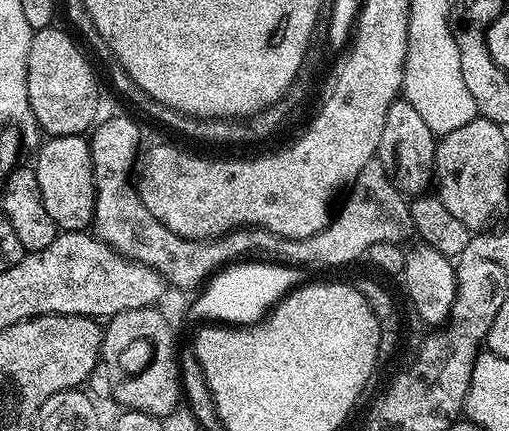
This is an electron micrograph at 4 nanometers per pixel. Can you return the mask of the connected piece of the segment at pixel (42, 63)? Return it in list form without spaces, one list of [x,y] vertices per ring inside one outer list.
[[[57,28],[38,29],[33,34],[31,51],[27,55],[27,99],[37,120],[37,128],[42,134],[49,137],[80,137],[88,134],[98,120],[97,77],[93,74],[84,51],[63,30]]]

